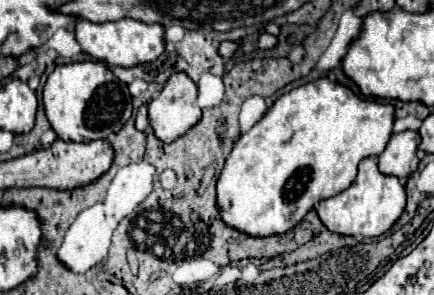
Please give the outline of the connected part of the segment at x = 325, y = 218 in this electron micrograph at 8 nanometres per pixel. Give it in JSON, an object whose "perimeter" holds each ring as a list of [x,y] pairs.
{"perimeter":[[[366,157],[358,165],[358,177],[354,183],[328,199],[322,199],[318,205],[318,217],[320,221],[338,235],[362,235],[362,237],[378,237],[384,235],[396,219],[402,215],[406,205],[406,191],[400,185],[398,177],[384,175],[378,171],[378,163],[374,157]]]}

